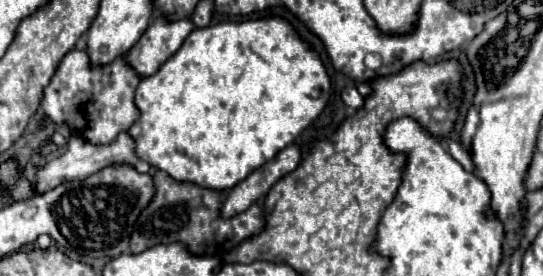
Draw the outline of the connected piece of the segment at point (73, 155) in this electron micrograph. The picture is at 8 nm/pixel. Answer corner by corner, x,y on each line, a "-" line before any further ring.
122,132
122,134
118,136
118,140
116,140
114,144
110,144
110,146
94,146
94,144
90,144
90,142
84,140
84,138
70,138
70,146
68,146
66,154
58,156
58,158
52,158
52,160
48,160
44,166
38,166
38,168
36,168
34,190
36,190
36,194
44,194
44,192
56,188
56,186
62,184
62,182
84,180
84,178
88,178
90,174
98,172
100,168
110,166
112,162
126,162
126,164
134,166
138,172
142,172
142,174
146,174
146,172
150,170
150,164
148,164
148,162
136,158
136,154
134,154
134,142
132,142
132,138
128,136
128,132

